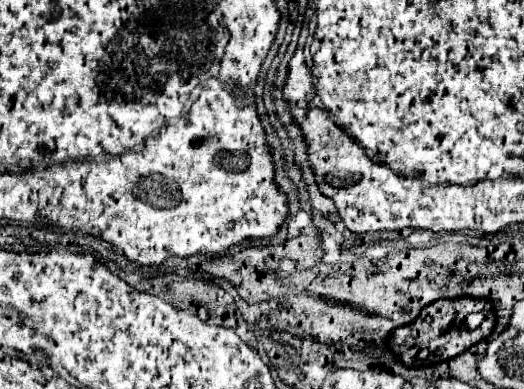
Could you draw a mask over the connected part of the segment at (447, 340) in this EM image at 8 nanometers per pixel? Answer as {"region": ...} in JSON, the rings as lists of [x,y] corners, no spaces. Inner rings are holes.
{"region":[[[463,296],[459,300],[437,300],[429,306],[425,306],[421,310],[421,314],[417,316],[417,320],[413,320],[411,324],[397,328],[391,334],[391,350],[399,356],[399,360],[405,366],[429,366],[429,364],[437,364],[443,360],[449,360],[453,356],[459,356],[461,352],[465,352],[467,348],[471,348],[473,344],[477,344],[479,340],[487,338],[495,328],[495,304],[491,304],[491,300],[481,300],[481,298],[471,298],[471,296]],[[469,314],[483,314],[485,320],[479,328],[461,328],[461,324],[465,322],[465,318]]]}

